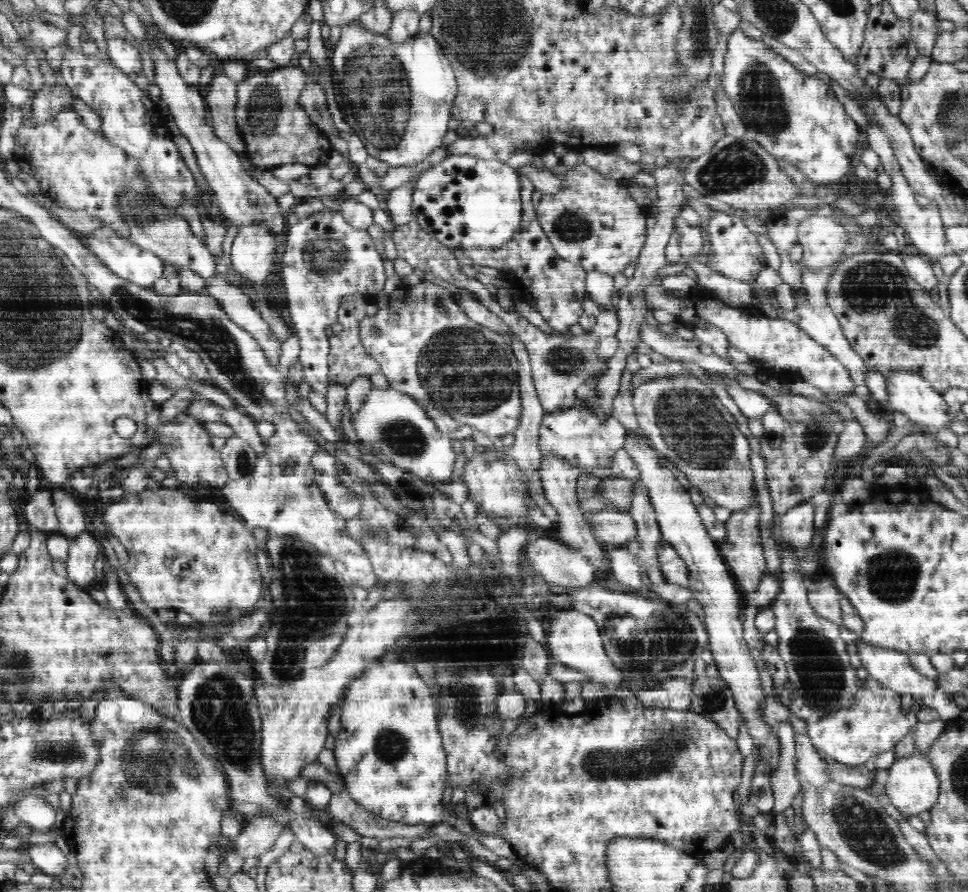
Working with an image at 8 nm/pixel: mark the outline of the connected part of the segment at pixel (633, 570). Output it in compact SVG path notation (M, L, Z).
M615 545L608 549L607 557L611 564L611 571L618 582L630 588L640 588L641 566L637 563L636 557L630 552L629 545Z

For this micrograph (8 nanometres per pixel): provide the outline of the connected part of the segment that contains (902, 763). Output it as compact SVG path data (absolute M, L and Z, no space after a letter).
M929 752L914 753L909 757L896 758L888 770L885 790L890 803L892 803L903 816L916 816L922 812L932 810L939 796L938 773L930 763Z

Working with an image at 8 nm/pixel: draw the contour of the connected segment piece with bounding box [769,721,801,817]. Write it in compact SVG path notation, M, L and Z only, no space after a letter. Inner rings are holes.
M788 721L782 722L778 728L776 732L780 741L780 762L769 778L774 792L774 808L771 817L783 813L801 791L800 782L795 777L797 759L794 728Z

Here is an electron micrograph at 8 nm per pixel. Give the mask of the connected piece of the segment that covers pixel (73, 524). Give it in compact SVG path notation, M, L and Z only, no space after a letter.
M57 487L53 494L53 505L58 517L58 533L72 540L85 530L82 507L70 493Z

